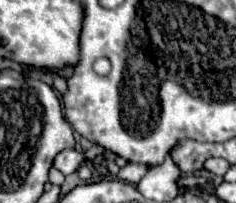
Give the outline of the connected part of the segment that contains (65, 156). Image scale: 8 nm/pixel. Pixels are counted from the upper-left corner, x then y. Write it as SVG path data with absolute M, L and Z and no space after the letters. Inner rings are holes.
M62 150L62 152L54 158L54 166L56 166L64 176L76 172L82 162L84 162L84 152L78 152L78 150Z

